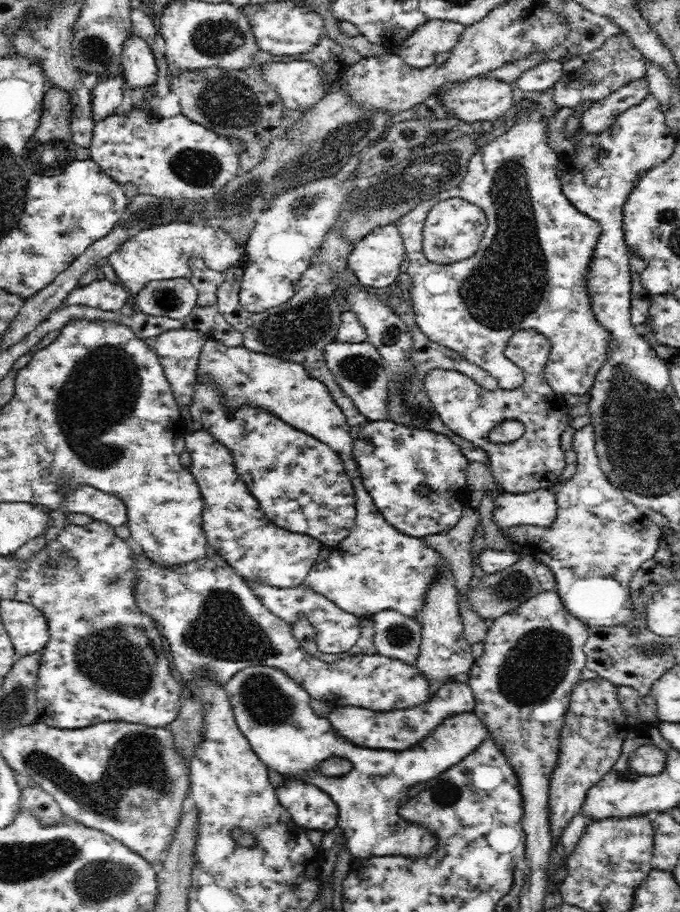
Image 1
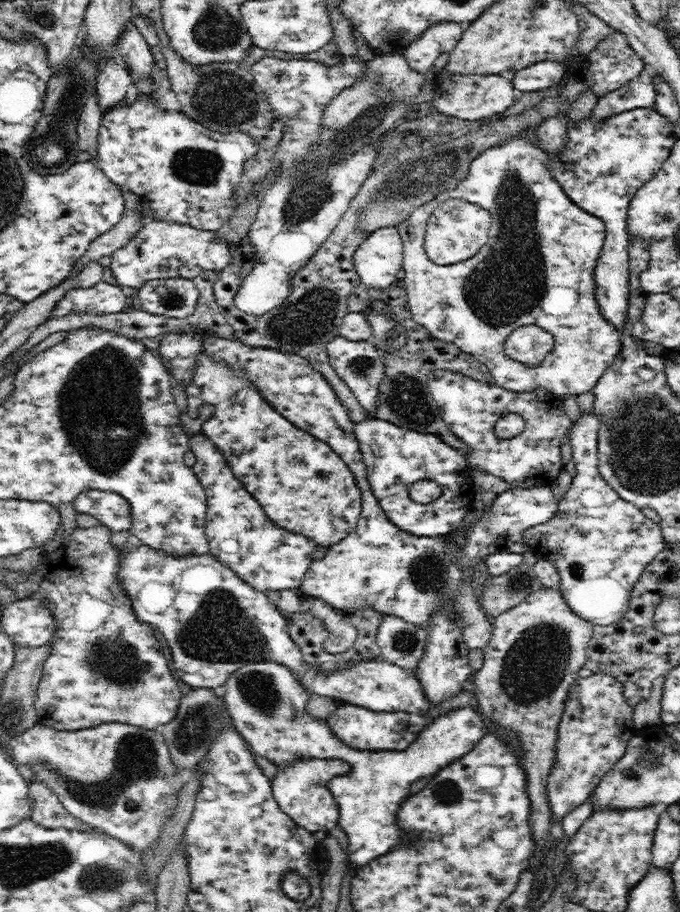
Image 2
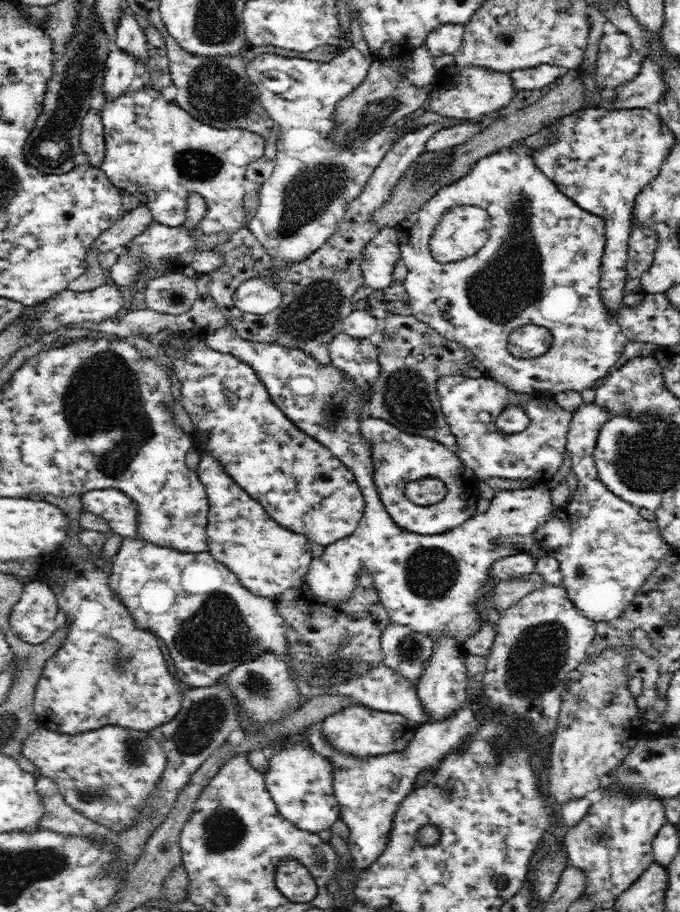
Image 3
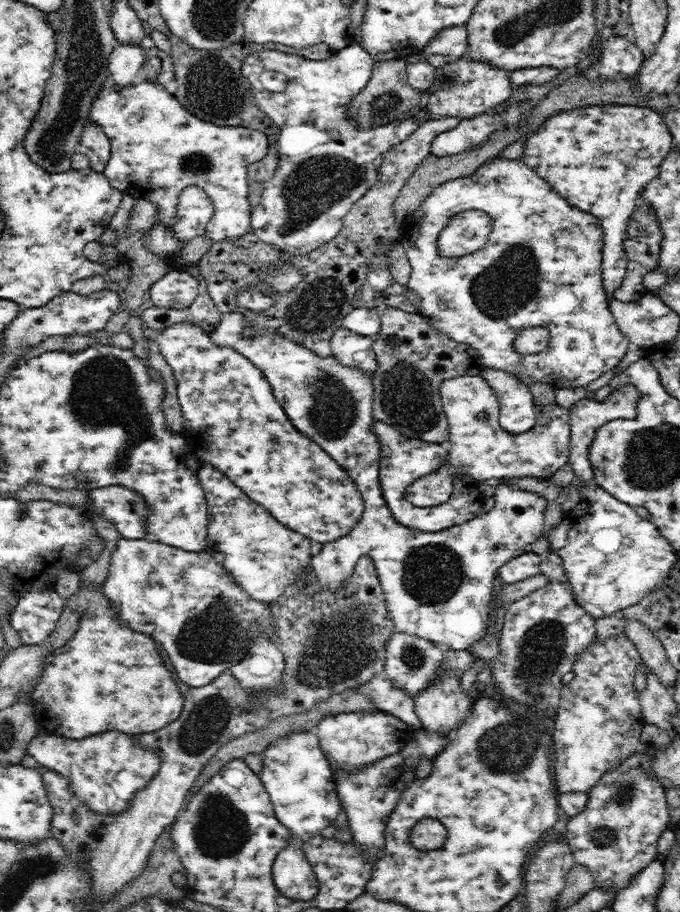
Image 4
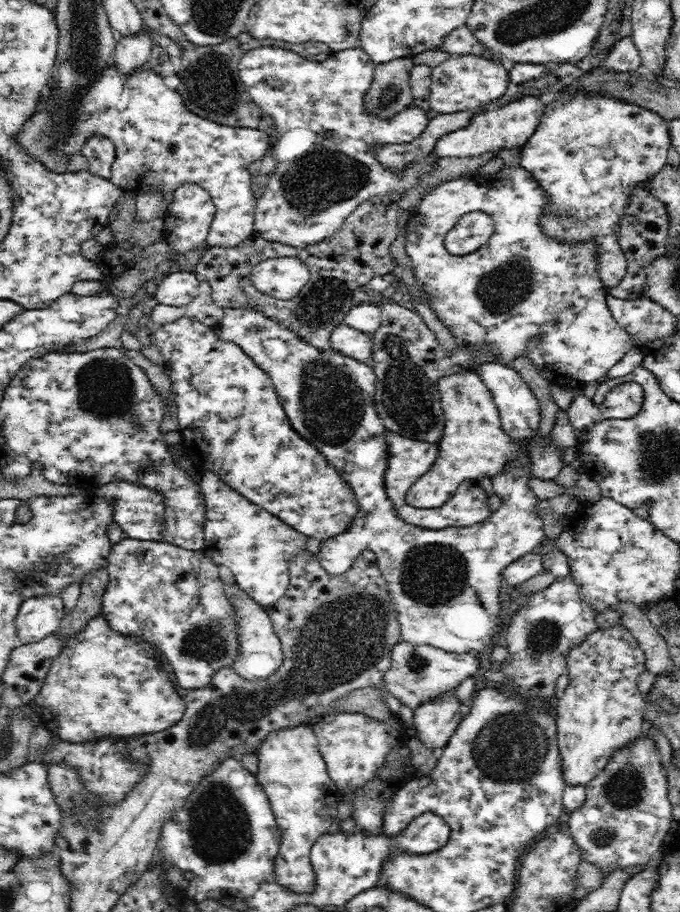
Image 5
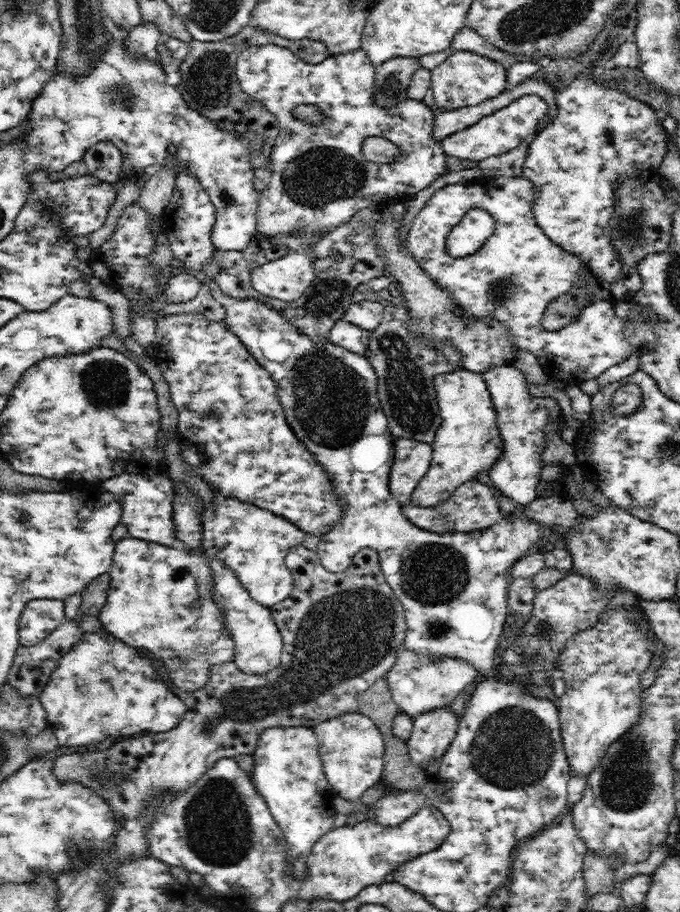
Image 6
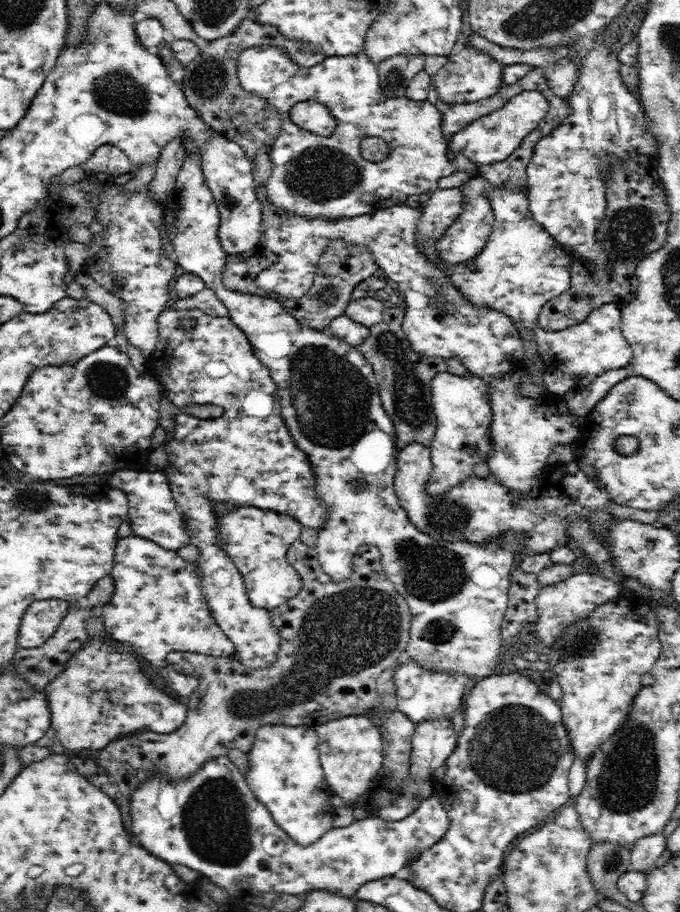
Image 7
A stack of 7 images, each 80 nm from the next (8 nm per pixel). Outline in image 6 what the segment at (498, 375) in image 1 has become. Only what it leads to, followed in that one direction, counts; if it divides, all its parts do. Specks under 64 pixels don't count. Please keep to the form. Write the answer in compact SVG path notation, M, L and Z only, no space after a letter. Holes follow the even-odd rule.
M523 174L522 176L502 176L498 178L484 176L480 180L472 180L468 183L455 183L444 186L441 189L437 189L434 191L434 195L426 202L425 206L420 210L420 213L414 218L411 230L407 236L406 249L408 249L408 253L416 260L416 263L426 272L444 291L448 291L450 293L450 297L454 299L454 311L458 313L458 315L464 317L466 321L469 321L470 317L474 317L477 319L484 317L492 317L492 319L498 319L502 325L510 332L512 336L512 341L514 350L518 351L520 349L524 349L526 351L532 351L536 357L538 357L538 363L543 368L543 371L546 373L549 382L554 381L562 381L563 386L580 386L584 380L590 380L590 378L597 379L600 375L603 374L605 370L608 370L614 364L620 364L620 362L624 362L632 352L635 352L635 348L626 335L624 335L625 322L622 319L619 319L614 313L614 307L612 307L612 303L607 300L592 300L592 302L588 303L588 306L584 306L582 310L580 310L580 314L576 316L576 320L572 322L572 324L566 324L565 328L561 330L550 332L544 329L544 326L541 325L541 318L544 314L544 311L547 309L547 306L551 301L556 300L559 296L566 294L572 286L576 284L585 285L584 278L592 278L593 272L590 270L590 266L586 261L582 261L582 258L572 254L564 250L560 245L555 244L552 240L548 239L548 236L544 234L544 232L538 227L536 223L536 219L534 217L534 204L536 204L536 194L533 192L533 184L528 180ZM472 208L484 208L491 216L492 219L495 220L495 230L492 236L488 238L488 241L479 248L478 251L471 254L471 256L466 256L465 258L454 258L447 253L446 250L446 240L448 234L454 229L454 226L462 220L462 218L472 209Z

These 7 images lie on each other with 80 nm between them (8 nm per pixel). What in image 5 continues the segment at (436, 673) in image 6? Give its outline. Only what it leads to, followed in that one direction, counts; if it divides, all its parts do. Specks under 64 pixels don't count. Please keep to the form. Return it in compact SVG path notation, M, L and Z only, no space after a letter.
M401 638L392 648L390 657L392 657L390 668L386 670L383 679L386 691L400 700L400 703L410 707L412 711L418 709L422 704L452 693L462 680L466 680L468 677L474 678L480 663L475 656L467 652L456 654L456 652L446 652L427 644L416 646Z

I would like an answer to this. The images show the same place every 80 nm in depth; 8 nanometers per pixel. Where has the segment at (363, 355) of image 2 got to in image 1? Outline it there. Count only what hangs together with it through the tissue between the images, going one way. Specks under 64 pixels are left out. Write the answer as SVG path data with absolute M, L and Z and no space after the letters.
M370 342L360 343L328 343L325 347L324 358L326 364L344 391L344 395L352 399L360 414L368 421L389 419L387 411L387 398L390 375L386 371L384 361L378 349Z

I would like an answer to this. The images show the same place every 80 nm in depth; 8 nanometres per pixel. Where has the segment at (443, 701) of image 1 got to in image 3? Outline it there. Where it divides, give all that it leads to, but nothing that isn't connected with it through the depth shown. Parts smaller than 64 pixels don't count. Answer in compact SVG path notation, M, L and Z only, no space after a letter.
M358 704L326 716L320 725L332 749L344 755L357 756L357 758L404 751L414 739L419 726L420 723L407 720L400 714L376 711Z

